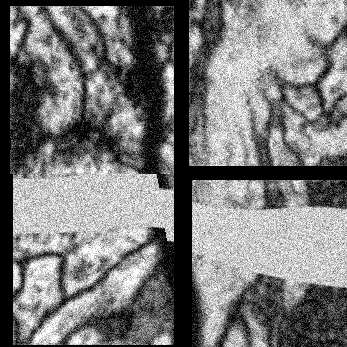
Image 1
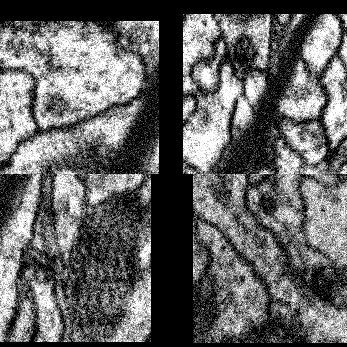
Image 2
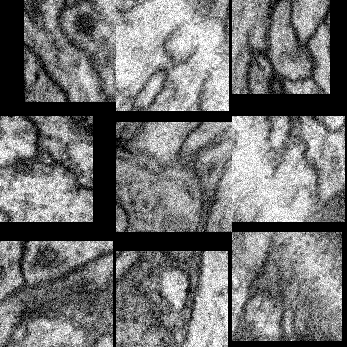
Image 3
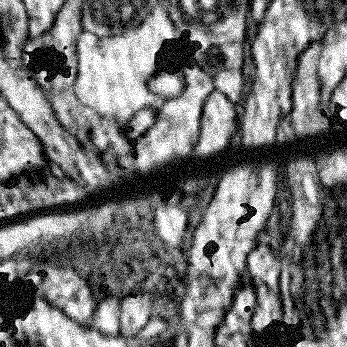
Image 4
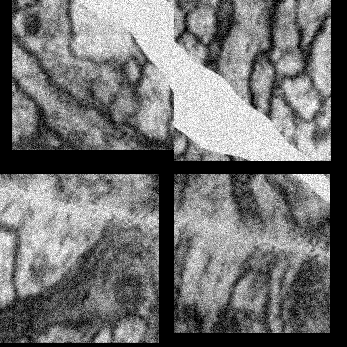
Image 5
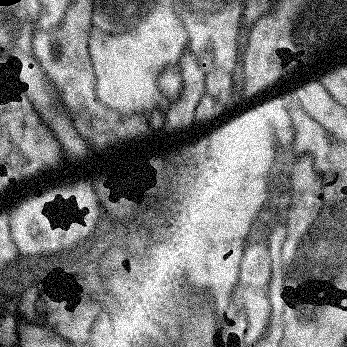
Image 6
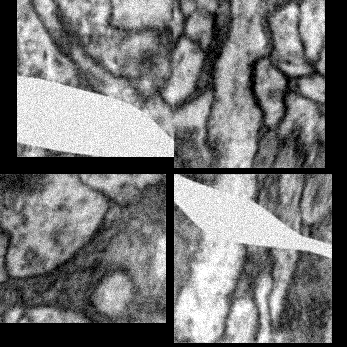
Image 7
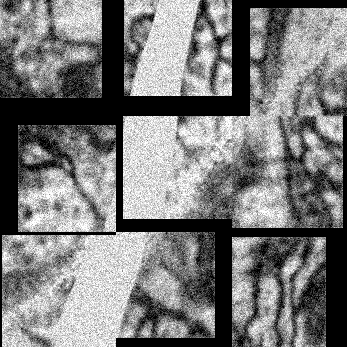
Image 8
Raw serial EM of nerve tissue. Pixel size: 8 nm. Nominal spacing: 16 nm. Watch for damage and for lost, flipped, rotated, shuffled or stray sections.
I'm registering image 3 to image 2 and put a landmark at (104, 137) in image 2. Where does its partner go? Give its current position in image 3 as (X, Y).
(89, 285)

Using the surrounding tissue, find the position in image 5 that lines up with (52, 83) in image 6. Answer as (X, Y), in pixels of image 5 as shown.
(28, 54)

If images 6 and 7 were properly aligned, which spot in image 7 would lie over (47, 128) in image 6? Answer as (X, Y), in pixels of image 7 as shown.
(65, 56)

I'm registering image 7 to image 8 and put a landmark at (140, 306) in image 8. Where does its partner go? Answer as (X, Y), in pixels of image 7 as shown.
(84, 316)

